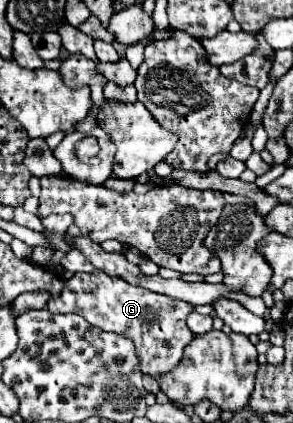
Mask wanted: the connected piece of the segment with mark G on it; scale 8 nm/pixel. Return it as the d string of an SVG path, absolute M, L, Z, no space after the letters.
M101 271L75 273L71 279L65 281L55 311L53 301L57 301L57 297L49 299L47 303L51 313L77 313L103 331L111 331L131 339L135 343L135 353L141 371L153 377L169 373L181 361L183 349L195 337L185 325L187 315L195 309L191 303L161 293L153 293L139 285L131 285L121 277L111 277Z

